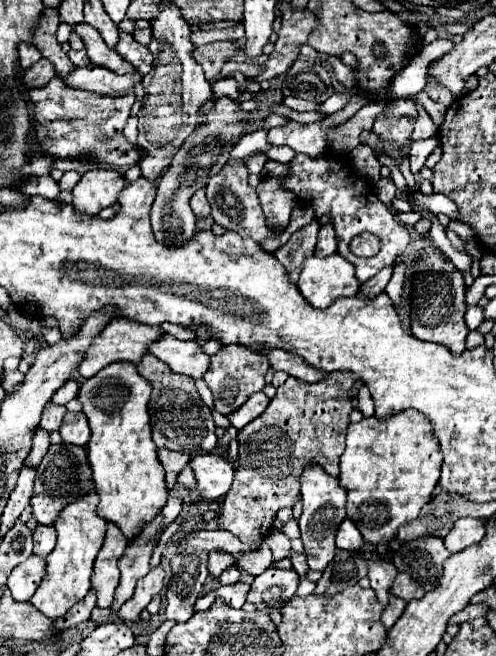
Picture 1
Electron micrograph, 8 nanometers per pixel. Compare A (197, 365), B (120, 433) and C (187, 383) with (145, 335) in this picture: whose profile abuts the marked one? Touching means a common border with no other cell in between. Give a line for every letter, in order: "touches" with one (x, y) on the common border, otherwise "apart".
A: touches (153, 341)
B: touches (109, 365)
C: touches (141, 357)

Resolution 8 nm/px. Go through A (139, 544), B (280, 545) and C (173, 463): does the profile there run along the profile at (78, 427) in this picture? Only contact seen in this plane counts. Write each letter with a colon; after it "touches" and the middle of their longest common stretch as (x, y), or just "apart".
A: apart
B: apart
C: apart

